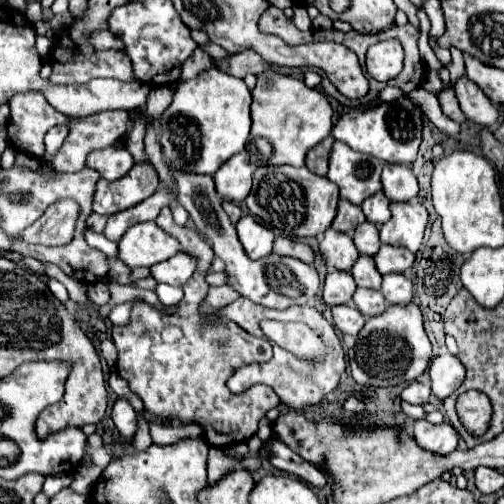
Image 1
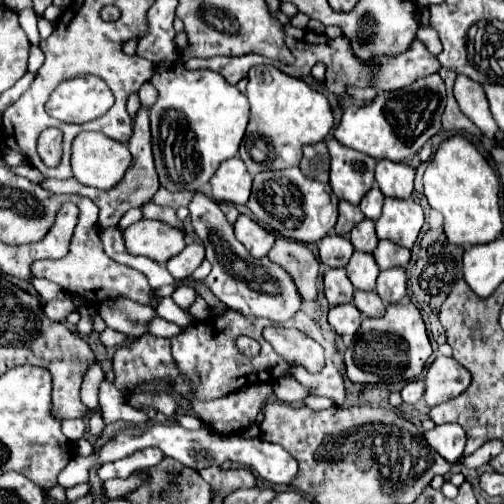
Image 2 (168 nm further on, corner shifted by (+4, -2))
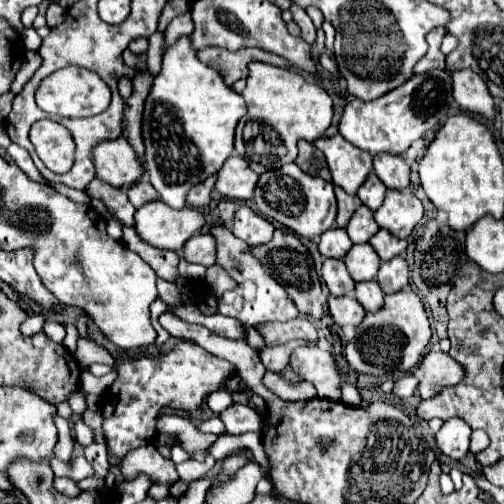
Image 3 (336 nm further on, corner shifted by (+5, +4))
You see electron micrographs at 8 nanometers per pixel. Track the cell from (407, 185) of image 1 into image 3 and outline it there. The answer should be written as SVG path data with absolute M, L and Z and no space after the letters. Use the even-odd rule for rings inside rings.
M375 154L373 156L373 170L379 180L391 190L403 190L409 186L409 166L403 158L395 154Z

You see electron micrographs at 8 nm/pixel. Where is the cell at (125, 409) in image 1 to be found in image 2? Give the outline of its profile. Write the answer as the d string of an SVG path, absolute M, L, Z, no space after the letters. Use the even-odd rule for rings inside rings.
M142 424L142 426L126 426L122 430L116 432L116 436L106 442L100 450L96 450L94 454L90 454L88 458L82 458L82 456L74 456L70 460L70 464L58 474L58 486L62 488L70 488L70 486L76 486L76 484L82 484L82 482L88 482L88 472L90 468L98 468L106 462L114 462L114 460L120 460L124 456L130 456L134 454L136 450L142 450L142 448L148 448L148 446L156 446L160 448L166 456L172 456L174 460L182 462L184 466L190 466L190 468L208 468L212 464L222 464L226 460L232 460L236 464L242 464L246 468L252 468L254 472L258 472L260 478L264 478L266 482L270 484L290 484L294 480L294 476L298 474L298 462L278 444L270 444L262 438L244 438L244 436L228 436L228 438L222 438L222 436L216 436L212 432L208 432L206 428L200 428L196 432L192 430L186 430L178 424ZM288 470L290 470L290 480L286 482L288 478ZM264 472L264 474L262 474Z

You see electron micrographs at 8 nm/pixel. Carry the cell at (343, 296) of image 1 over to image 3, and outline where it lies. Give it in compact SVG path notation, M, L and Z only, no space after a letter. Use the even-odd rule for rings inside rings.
M325 260L323 280L333 296L353 296L355 282L349 276L343 260Z

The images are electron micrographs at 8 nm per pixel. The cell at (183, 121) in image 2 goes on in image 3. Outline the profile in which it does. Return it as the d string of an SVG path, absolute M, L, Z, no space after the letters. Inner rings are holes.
M189 36L179 38L165 50L141 122L147 174L163 202L183 208L185 194L223 166L233 152L235 126L245 112L243 96L233 92L217 70L197 58Z

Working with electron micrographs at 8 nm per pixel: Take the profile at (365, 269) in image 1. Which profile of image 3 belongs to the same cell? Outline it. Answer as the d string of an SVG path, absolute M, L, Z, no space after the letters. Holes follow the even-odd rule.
M369 244L353 246L347 252L347 256L343 258L343 262L345 262L345 266L347 266L347 270L355 282L373 280L377 276L379 264L381 264L381 260L377 258L377 252Z

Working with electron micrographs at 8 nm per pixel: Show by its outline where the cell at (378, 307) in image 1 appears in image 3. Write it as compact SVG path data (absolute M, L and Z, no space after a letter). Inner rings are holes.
M375 280L359 282L357 288L355 288L355 292L357 292L357 300L361 302L361 306L363 306L367 312L377 312L377 310L381 310L385 294L383 294L381 286L379 286Z

